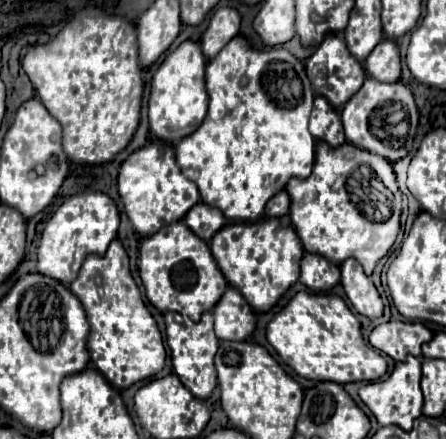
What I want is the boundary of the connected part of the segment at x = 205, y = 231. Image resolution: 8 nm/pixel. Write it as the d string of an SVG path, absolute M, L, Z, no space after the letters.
M196 203L184 217L184 223L204 241L210 241L210 237L214 237L214 233L226 223L226 217L222 215L220 209L214 209L206 203Z

